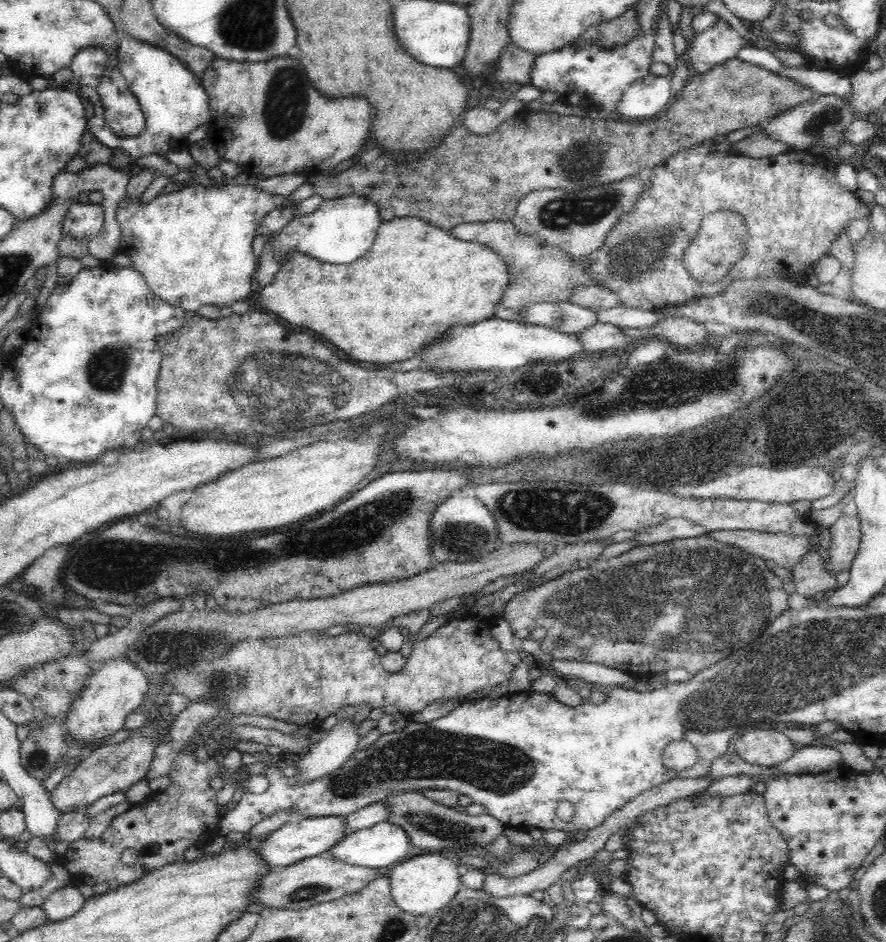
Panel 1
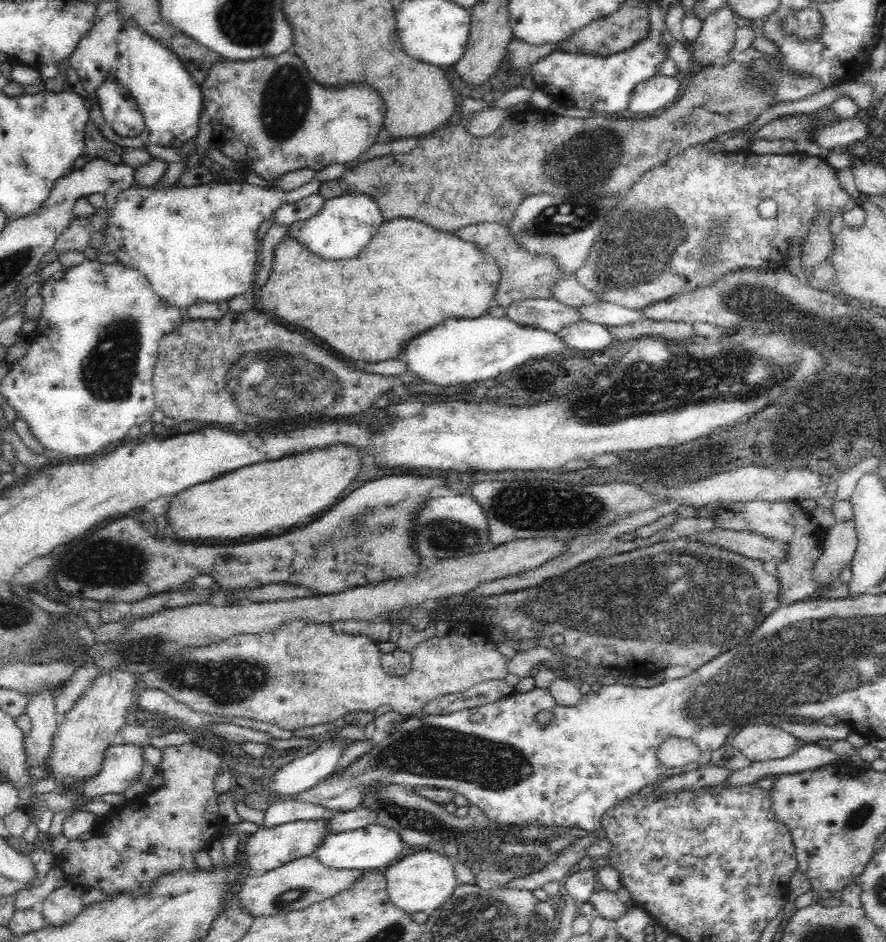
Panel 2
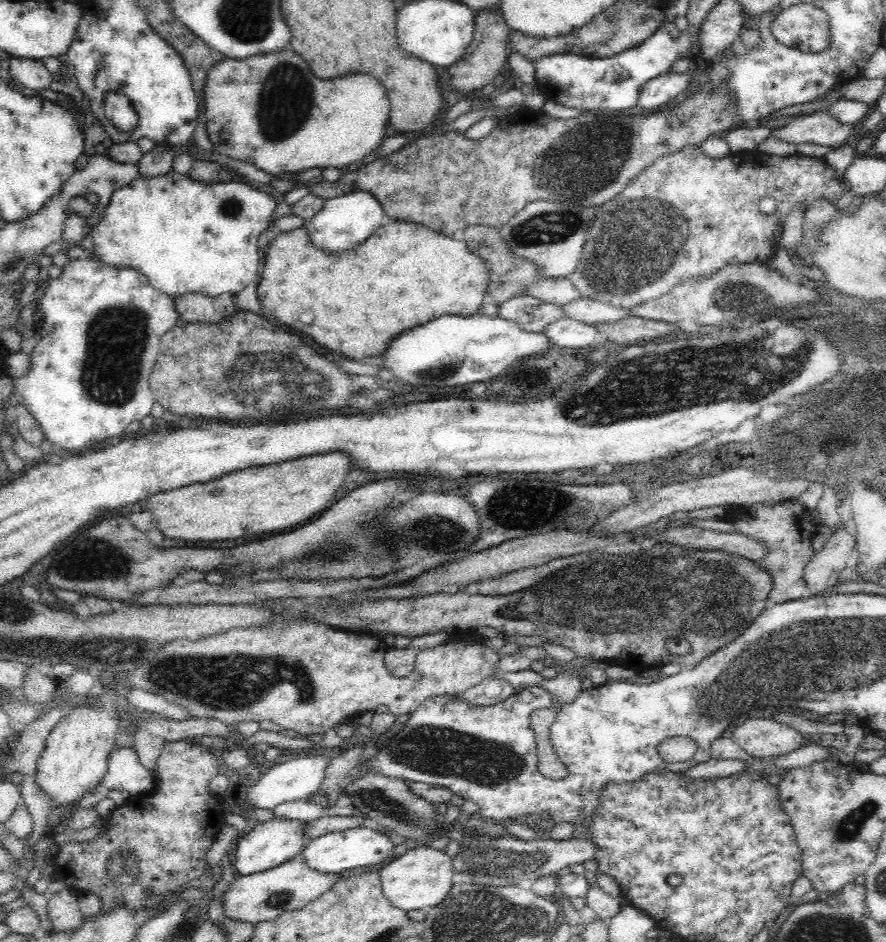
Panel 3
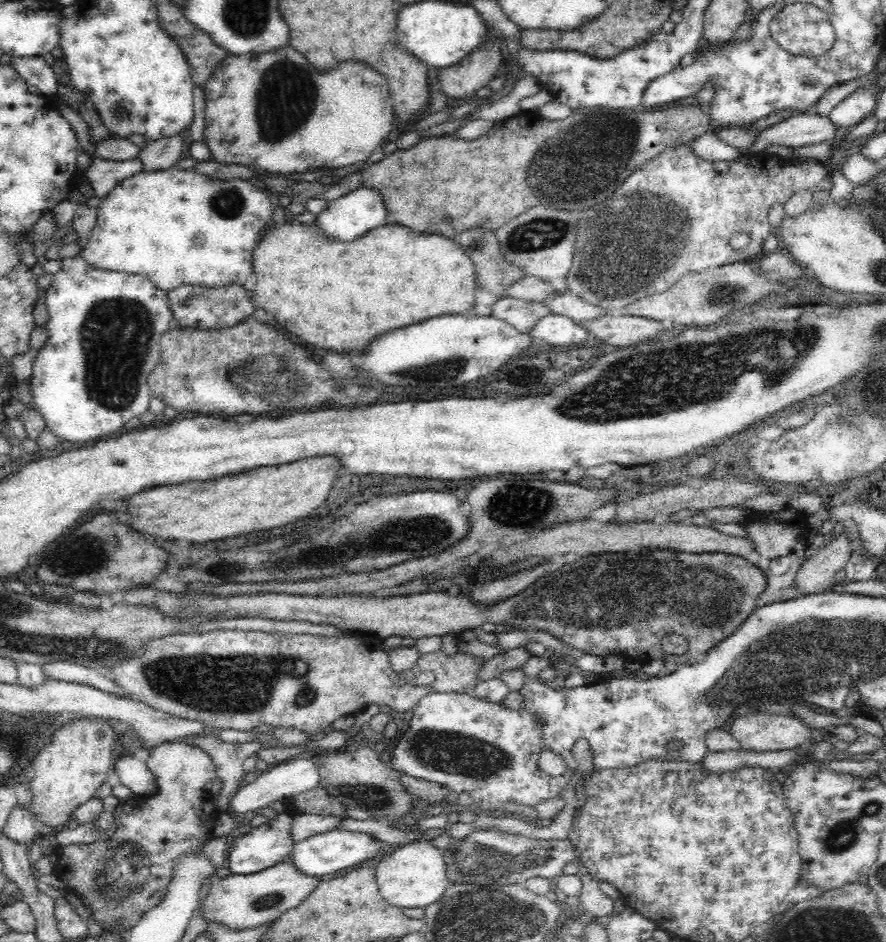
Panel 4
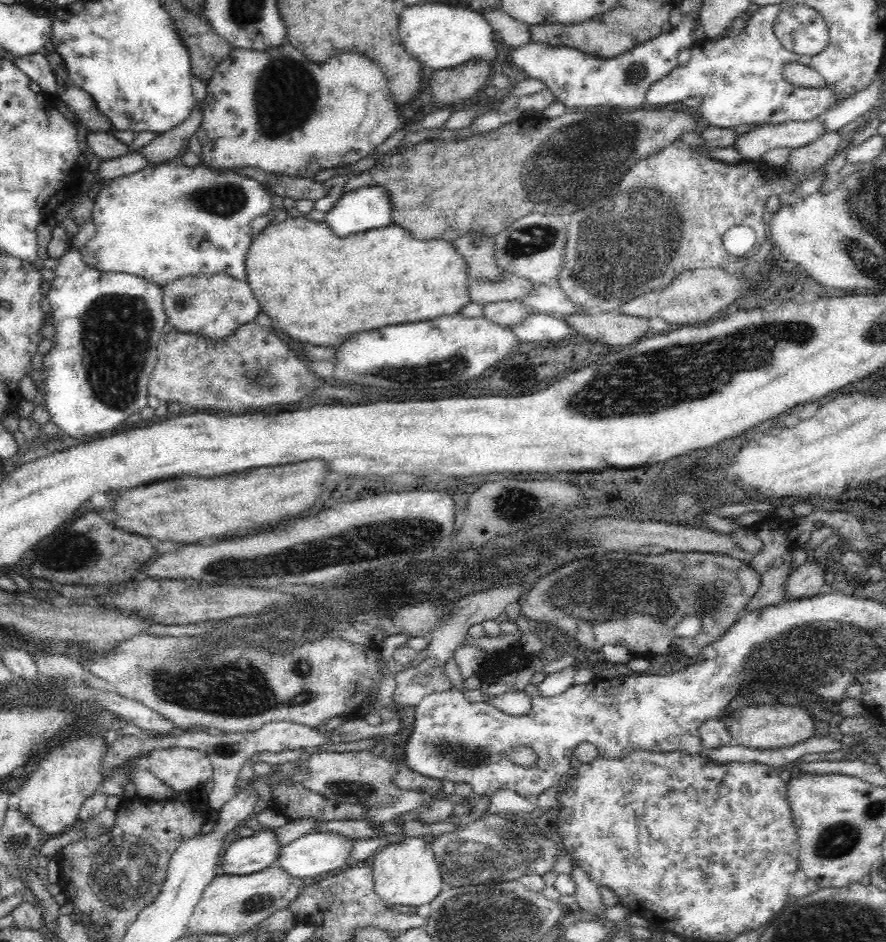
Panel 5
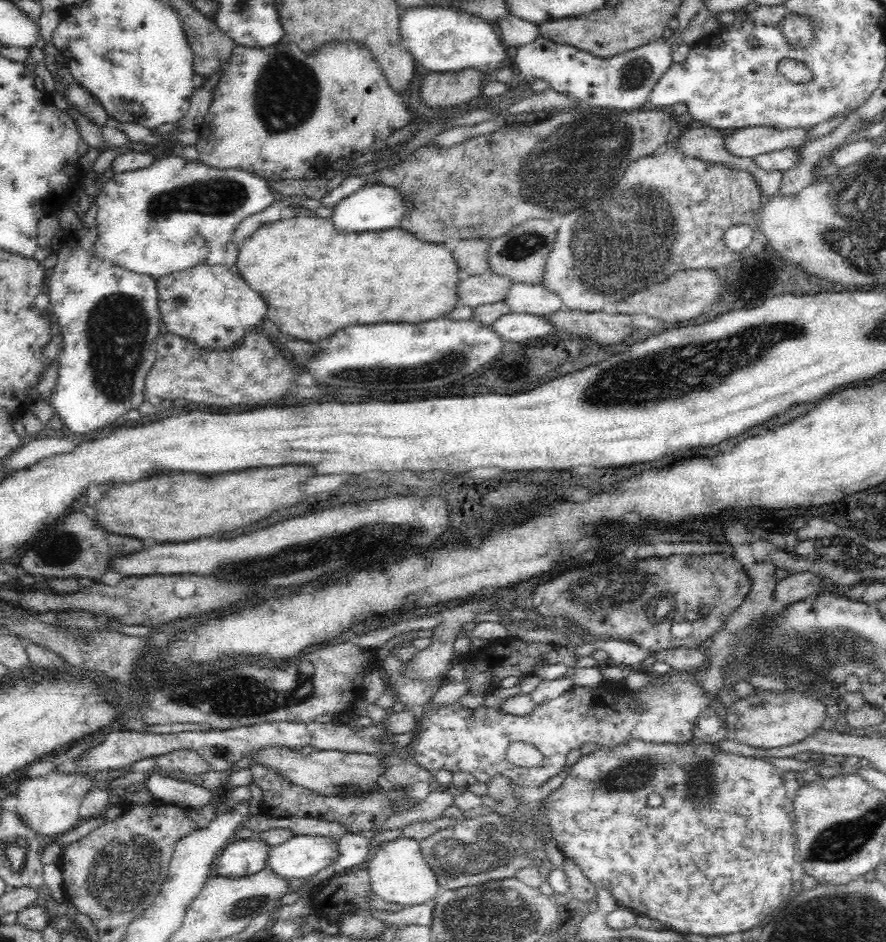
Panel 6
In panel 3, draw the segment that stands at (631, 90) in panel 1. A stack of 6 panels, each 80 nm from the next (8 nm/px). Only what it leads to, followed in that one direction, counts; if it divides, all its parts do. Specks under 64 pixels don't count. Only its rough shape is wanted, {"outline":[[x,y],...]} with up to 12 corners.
{"outline":[[664,73],[643,84],[636,105],[662,108],[690,84],[689,73]]}

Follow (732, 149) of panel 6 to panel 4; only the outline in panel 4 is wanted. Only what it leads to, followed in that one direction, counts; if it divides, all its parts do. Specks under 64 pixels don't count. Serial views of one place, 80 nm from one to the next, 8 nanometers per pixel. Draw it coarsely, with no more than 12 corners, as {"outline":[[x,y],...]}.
{"outline":[[795,114],[759,130],[751,152],[766,144],[799,149],[834,141],[828,115]]}

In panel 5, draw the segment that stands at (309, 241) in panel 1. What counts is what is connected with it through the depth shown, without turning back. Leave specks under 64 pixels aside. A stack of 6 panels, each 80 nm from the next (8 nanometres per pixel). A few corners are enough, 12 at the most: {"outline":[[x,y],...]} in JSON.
{"outline":[[380,186],[342,194],[322,220],[339,238],[392,222]]}

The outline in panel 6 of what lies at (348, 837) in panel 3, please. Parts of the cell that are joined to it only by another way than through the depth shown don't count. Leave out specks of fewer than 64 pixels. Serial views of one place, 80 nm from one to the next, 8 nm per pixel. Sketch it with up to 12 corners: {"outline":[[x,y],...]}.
{"outline":[[291,838],[272,847],[267,867],[309,878],[336,864],[339,841]]}

